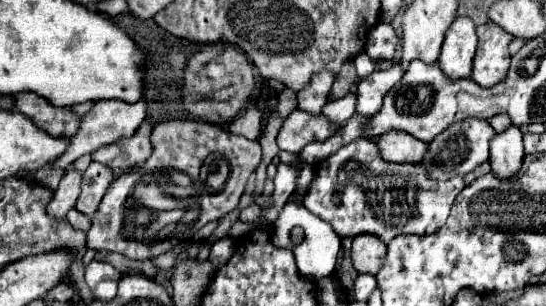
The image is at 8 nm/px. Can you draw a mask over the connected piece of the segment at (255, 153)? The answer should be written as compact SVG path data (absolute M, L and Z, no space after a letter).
M166 121L166 123L160 123L152 131L150 141L152 141L152 155L146 163L154 163L154 165L164 163L166 169L176 169L180 173L186 173L188 177L198 177L202 161L214 151L226 155L226 159L230 161L230 179L226 181L224 191L216 193L216 199L212 199L212 207L200 207L202 209L202 225L208 221L218 221L226 213L230 213L238 207L240 195L246 187L246 181L254 173L254 169L258 167L260 157L262 157L262 149L260 149L258 141L250 141L242 135L228 133L218 125L200 123L200 121Z

